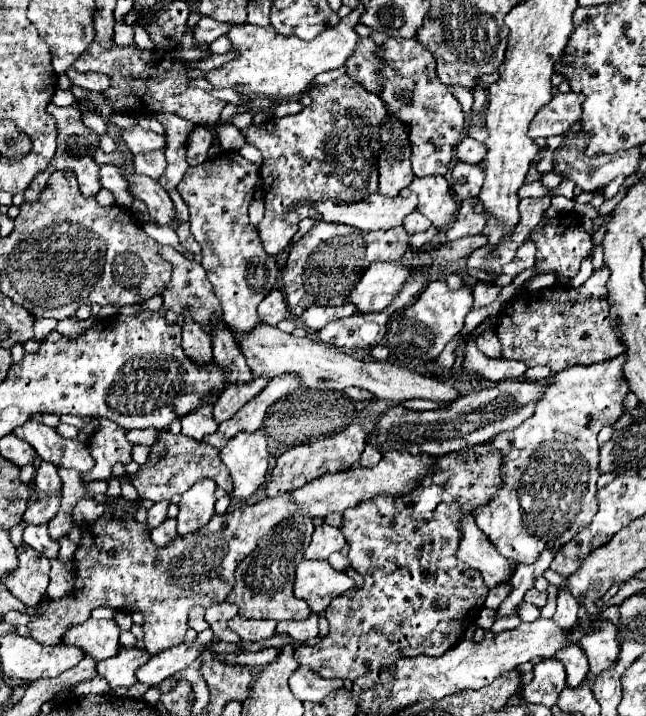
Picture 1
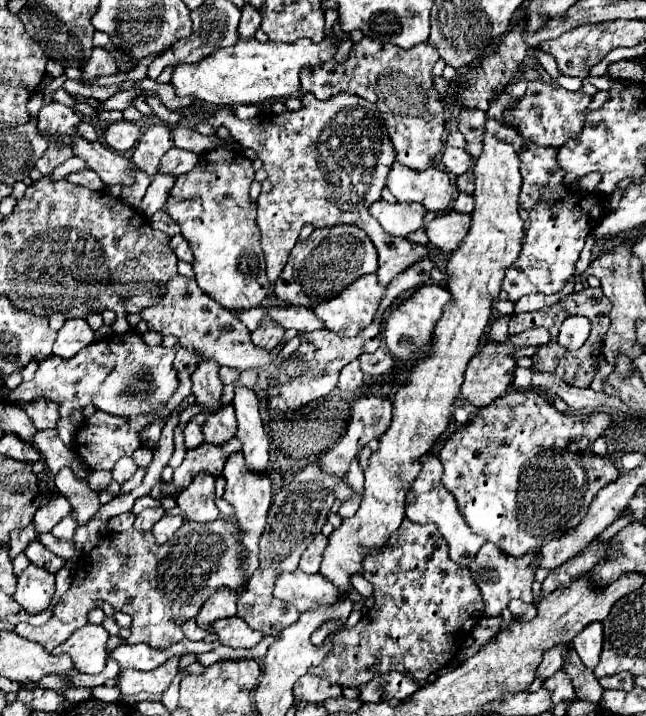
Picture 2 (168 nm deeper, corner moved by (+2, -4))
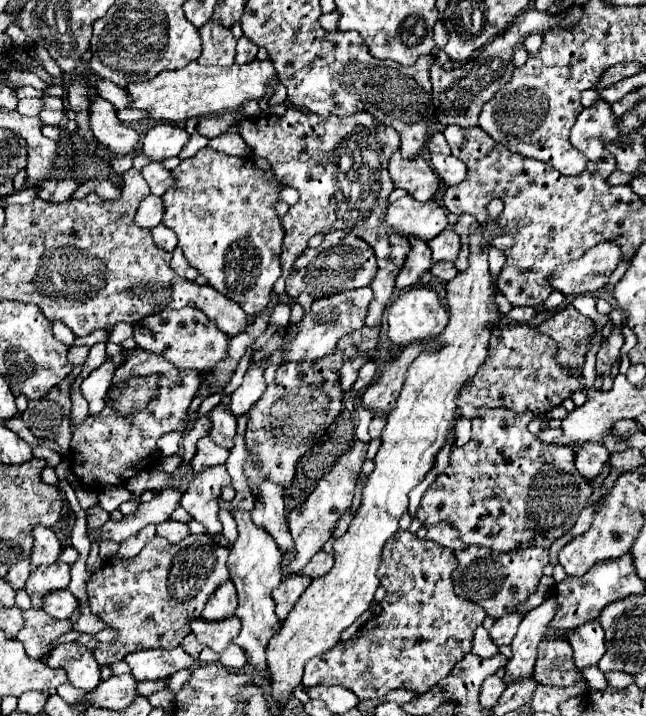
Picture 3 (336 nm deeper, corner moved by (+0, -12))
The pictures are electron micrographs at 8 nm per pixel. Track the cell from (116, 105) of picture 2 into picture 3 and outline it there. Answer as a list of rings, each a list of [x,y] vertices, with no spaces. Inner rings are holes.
[[[213,20],[199,28],[203,38],[203,52],[199,56],[201,66],[231,66],[235,58],[235,38],[231,30],[217,26]]]

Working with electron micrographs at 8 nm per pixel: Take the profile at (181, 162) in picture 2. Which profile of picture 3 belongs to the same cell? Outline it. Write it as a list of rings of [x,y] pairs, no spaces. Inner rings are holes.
[[[153,162],[153,164],[143,166],[143,168],[141,168],[141,176],[143,176],[145,182],[149,184],[153,196],[161,196],[161,194],[171,186],[169,170],[165,170],[165,168],[161,166],[161,162]]]

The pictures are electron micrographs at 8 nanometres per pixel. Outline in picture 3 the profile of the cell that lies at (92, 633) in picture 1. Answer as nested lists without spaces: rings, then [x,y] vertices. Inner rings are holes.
[[[75,642],[61,644],[47,656],[47,664],[51,668],[63,668],[67,672],[69,684],[79,690],[95,690],[101,676],[99,664],[93,658],[93,652]]]

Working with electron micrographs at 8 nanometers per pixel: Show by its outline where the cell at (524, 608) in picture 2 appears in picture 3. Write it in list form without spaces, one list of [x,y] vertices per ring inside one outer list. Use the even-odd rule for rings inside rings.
[[[505,614],[501,620],[495,620],[495,624],[491,626],[489,630],[489,638],[495,646],[503,646],[503,644],[511,644],[515,632],[517,632],[517,626],[519,626],[519,620],[523,616],[519,614]]]

